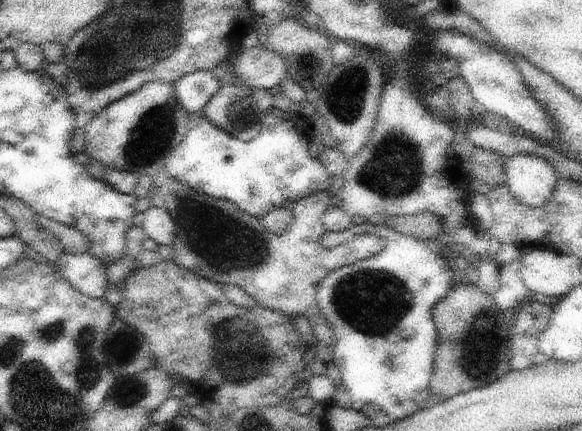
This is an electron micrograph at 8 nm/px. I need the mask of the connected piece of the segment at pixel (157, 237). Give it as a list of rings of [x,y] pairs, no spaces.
[[[150,207],[143,212],[143,232],[147,238],[152,238],[158,244],[173,246],[176,240],[176,222],[168,209],[163,207]]]

